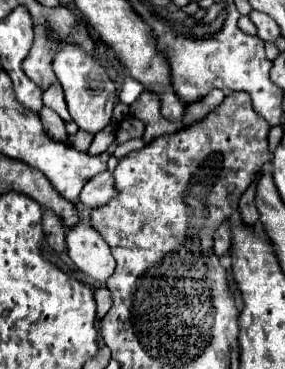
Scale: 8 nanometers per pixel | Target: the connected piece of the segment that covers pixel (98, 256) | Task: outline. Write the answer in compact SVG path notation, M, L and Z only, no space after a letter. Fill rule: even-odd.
M81 220L67 230L67 254L81 272L99 284L105 284L115 270L115 258L107 242L89 222Z

